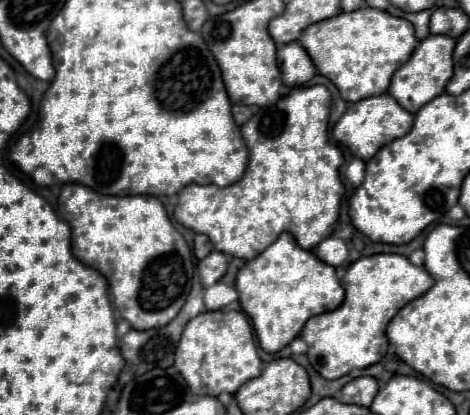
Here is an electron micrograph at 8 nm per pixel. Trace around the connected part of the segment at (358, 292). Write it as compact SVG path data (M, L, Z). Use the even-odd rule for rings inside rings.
M370 255L352 263L342 279L346 297L334 311L310 317L300 333L308 343L308 361L324 379L340 379L354 369L378 363L388 349L386 325L402 305L424 295L434 279L424 267L416 267L402 255Z

